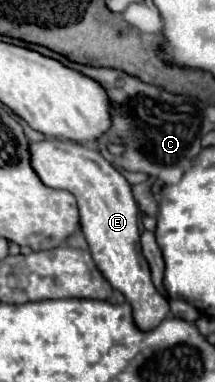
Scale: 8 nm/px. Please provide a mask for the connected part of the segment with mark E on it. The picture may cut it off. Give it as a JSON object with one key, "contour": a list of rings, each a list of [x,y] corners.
{"contour":[[[46,139],[40,143],[30,143],[30,155],[32,167],[48,187],[66,189],[76,197],[80,209],[80,229],[86,237],[94,265],[100,269],[102,277],[132,305],[136,327],[140,331],[158,327],[158,323],[168,317],[170,305],[152,285],[150,267],[140,253],[138,205],[124,175],[114,165],[110,165],[96,149],[76,141]]]}

